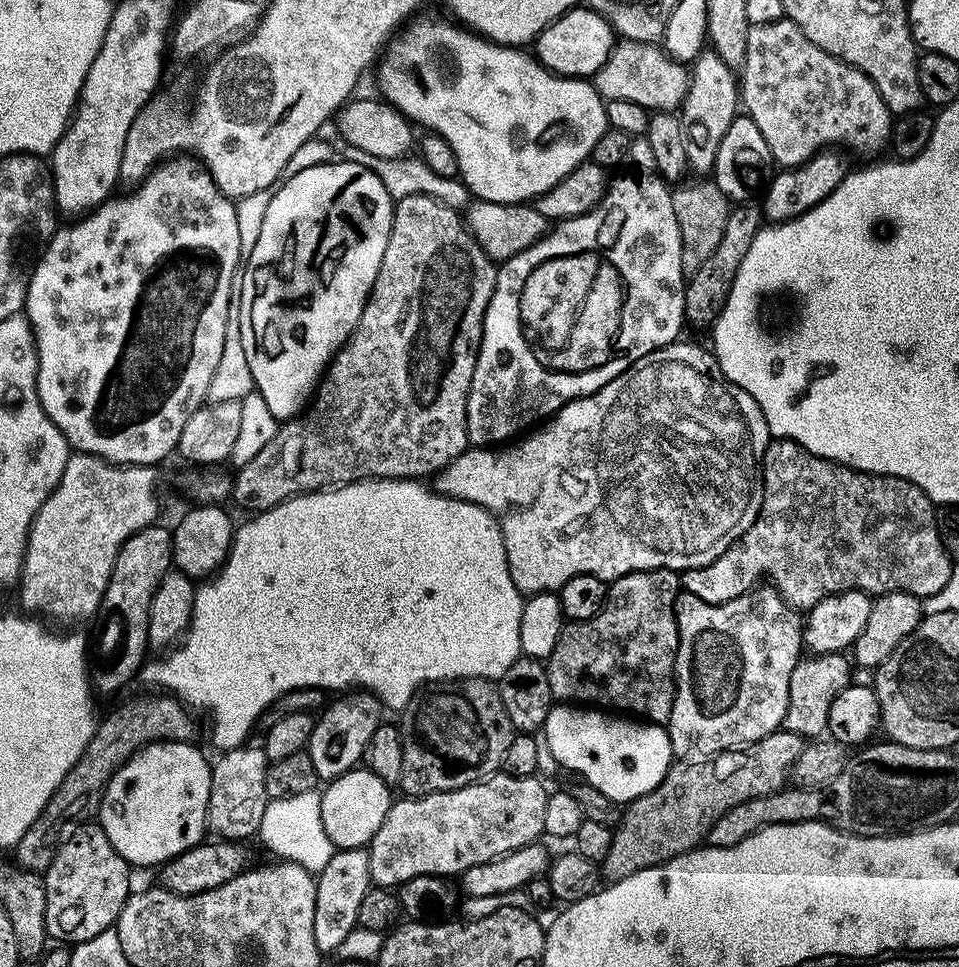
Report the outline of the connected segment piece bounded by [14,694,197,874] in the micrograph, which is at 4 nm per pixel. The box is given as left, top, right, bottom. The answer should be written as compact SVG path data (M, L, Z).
M171 695L161 697L161 700L136 700L133 704L124 704L97 723L96 733L90 738L82 758L78 758L70 774L62 778L58 790L54 790L42 814L38 814L34 826L30 826L16 843L15 863L28 872L47 872L50 862L54 862L54 854L63 846L66 834L99 813L100 800L110 778L139 748L162 740L192 742L197 739L196 728L188 721L185 705Z

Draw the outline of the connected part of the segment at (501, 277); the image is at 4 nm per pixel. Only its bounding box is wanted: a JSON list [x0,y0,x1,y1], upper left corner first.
[466,175,686,446]

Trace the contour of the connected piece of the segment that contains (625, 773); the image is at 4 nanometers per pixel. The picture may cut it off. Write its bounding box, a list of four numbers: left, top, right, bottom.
[542,703,674,802]

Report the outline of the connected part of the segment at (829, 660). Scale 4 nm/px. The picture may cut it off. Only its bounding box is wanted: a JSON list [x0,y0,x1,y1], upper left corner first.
[782,652,854,738]

